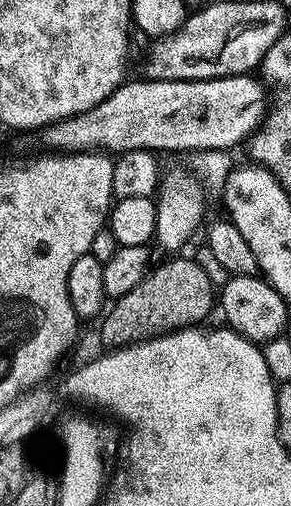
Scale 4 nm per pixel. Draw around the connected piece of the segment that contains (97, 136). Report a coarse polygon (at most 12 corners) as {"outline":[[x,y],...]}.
{"outline":[[251,74],[127,80],[48,147],[227,152],[269,113]]}

